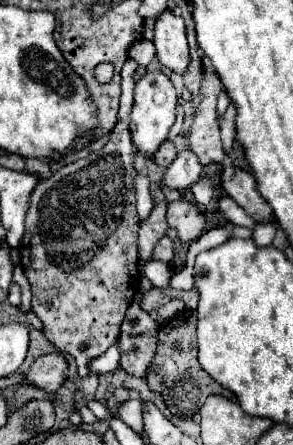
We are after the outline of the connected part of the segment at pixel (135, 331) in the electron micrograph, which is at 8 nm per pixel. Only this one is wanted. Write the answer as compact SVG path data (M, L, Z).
M135 302L127 308L127 316L121 324L119 348L121 348L121 368L131 374L145 378L147 366L155 356L157 346L157 322L141 310Z

